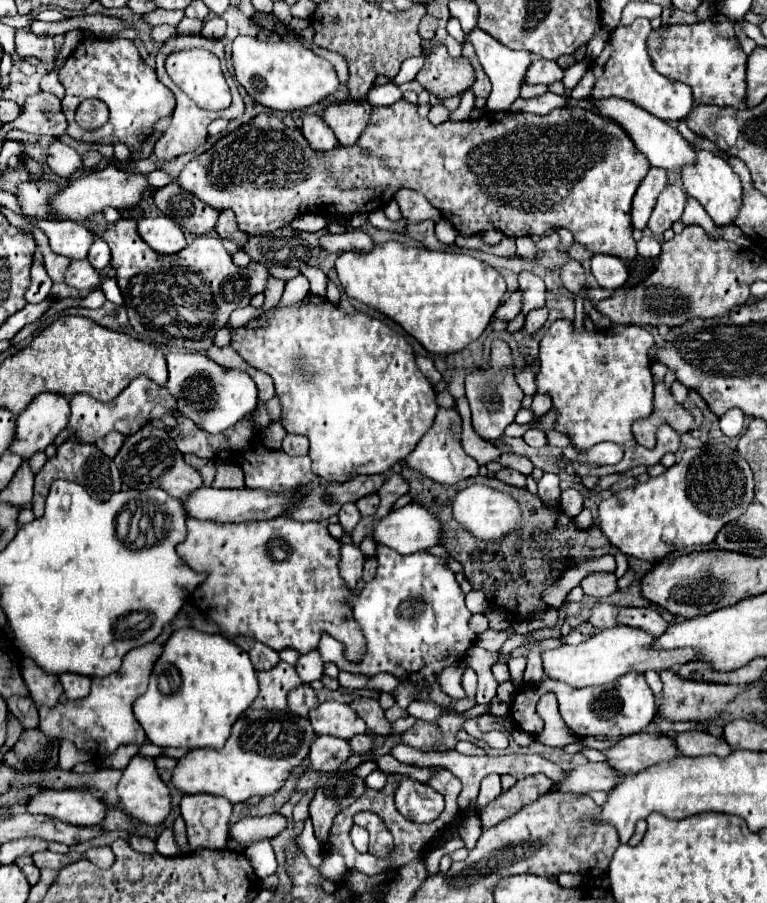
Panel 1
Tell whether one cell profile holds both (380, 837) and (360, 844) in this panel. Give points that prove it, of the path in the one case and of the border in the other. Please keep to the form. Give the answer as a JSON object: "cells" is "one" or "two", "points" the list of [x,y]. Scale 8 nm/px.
{"cells":"two","points":[[354,826],[360,826],[360,828],[365,828],[365,830],[367,830],[369,835],[368,852]]}

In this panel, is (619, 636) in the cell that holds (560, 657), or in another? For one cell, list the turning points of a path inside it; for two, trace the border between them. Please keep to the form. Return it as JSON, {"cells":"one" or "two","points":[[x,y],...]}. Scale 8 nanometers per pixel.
{"cells":"one","points":[[592,655]]}

